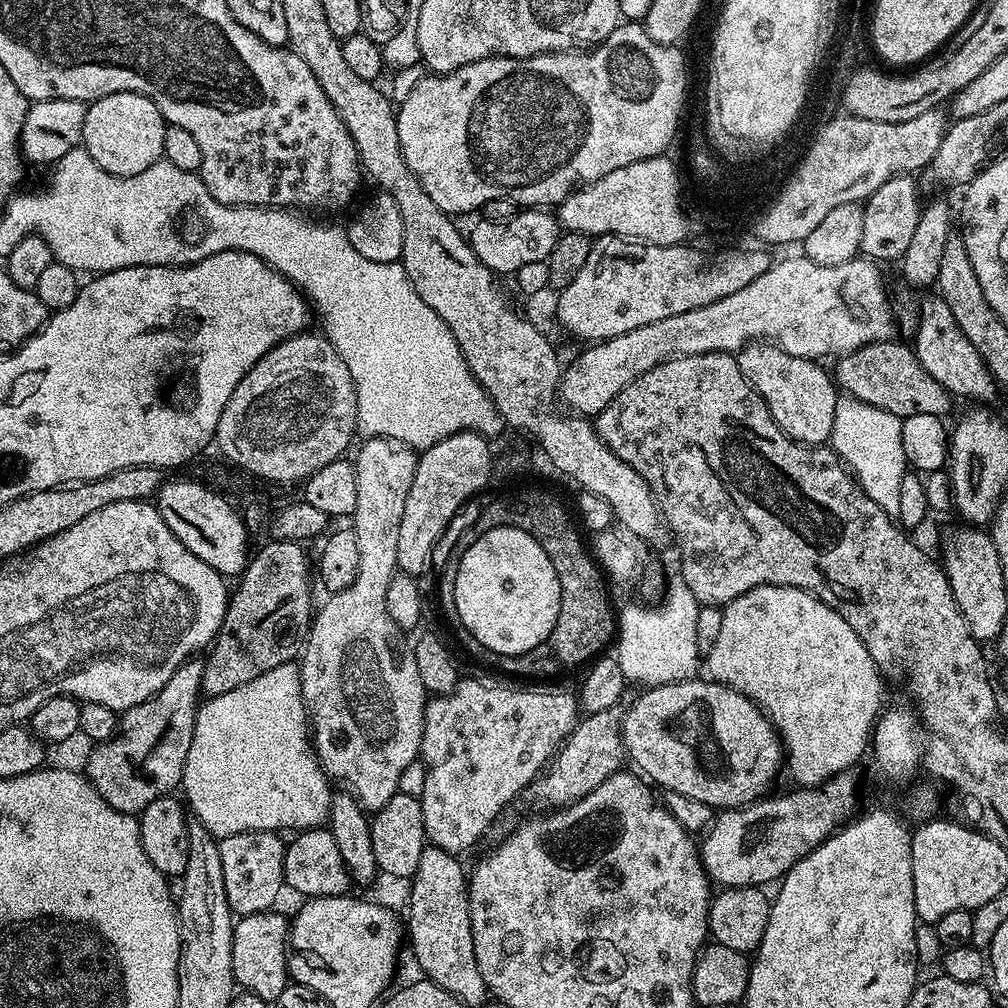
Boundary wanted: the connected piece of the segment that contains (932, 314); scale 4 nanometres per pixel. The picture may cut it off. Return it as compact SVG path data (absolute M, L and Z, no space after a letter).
M932 294L929 300L920 304L920 321L916 324L916 344L914 351L918 362L922 362L922 370L934 378L934 382L942 382L942 386L951 392L953 397L965 396L968 400L976 400L977 405L988 406L998 396L996 380L990 374L986 362L982 362L982 354L970 346L970 338L958 330L958 322L954 322L954 314L950 314L950 306L938 294Z

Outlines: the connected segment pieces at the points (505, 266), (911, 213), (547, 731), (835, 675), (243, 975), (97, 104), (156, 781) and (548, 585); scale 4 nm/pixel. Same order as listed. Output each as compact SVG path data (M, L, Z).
M520 210L514 218L499 224L481 219L472 228L470 243L474 254L493 274L515 274L529 262L547 261L562 234L559 219L548 210Z
M911 175L892 176L874 194L863 201L864 218L862 220L862 242L860 252L873 262L880 260L899 261L906 254L906 246L910 246L910 237L918 226L918 218L922 207L922 188L916 184Z
M461 678L452 692L432 696L424 705L424 729L419 759L424 765L424 785L418 798L427 843L433 848L464 854L480 840L492 819L541 775L554 753L578 723L578 700L568 692L515 692L504 684Z
M763 584L757 588L746 590L738 598L734 598L724 608L724 617L722 618L722 630L718 634L718 642L706 654L706 668L708 664L707 675L715 680L717 684L725 684L735 692L740 692L746 698L750 698L752 703L758 705L765 716L771 720L776 728L776 733L780 735L780 743L784 745L786 753L786 772L792 775L793 785L803 788L818 788L830 778L834 778L840 772L846 772L855 769L855 764L859 762L860 755L867 753L870 748L870 737L873 727L881 715L882 703L880 704L880 695L884 688L880 685L882 673L876 667L874 658L870 658L870 650L862 646L862 638L850 630L850 622L842 618L826 602L822 602L817 596L812 596L806 590L798 590L790 586L774 586L773 584Z
M277 910L239 917L232 926L232 969L236 984L245 993L269 1002L278 998L290 982L286 945L290 940L290 920Z
M119 92L118 94L110 94L88 104L82 146L90 154L90 158L94 158L94 162L98 162L98 166L110 174L115 176L142 174L142 170L154 166L164 155L162 138L165 127L166 121L164 115L158 110L158 106L142 93Z
M200 658L187 660L180 664L178 670L146 702L128 708L118 720L118 734L110 740L101 740L88 756L88 781L96 787L98 794L114 810L139 814L154 802L154 798L175 793L181 787L184 779L186 758L190 754L190 742L198 735L198 719L196 720L196 707L202 704L202 674L205 661Z
M494 528L482 534L463 554L454 581L454 603L462 628L501 658L520 657L549 639L558 620L559 594L558 574L540 541L514 528Z

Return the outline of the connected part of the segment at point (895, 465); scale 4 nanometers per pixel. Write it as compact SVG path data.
M849 396L836 401L830 447L852 473L860 489L878 502L887 516L899 517L898 510L902 478L909 471L906 450L902 450L902 419L886 410L878 410Z

